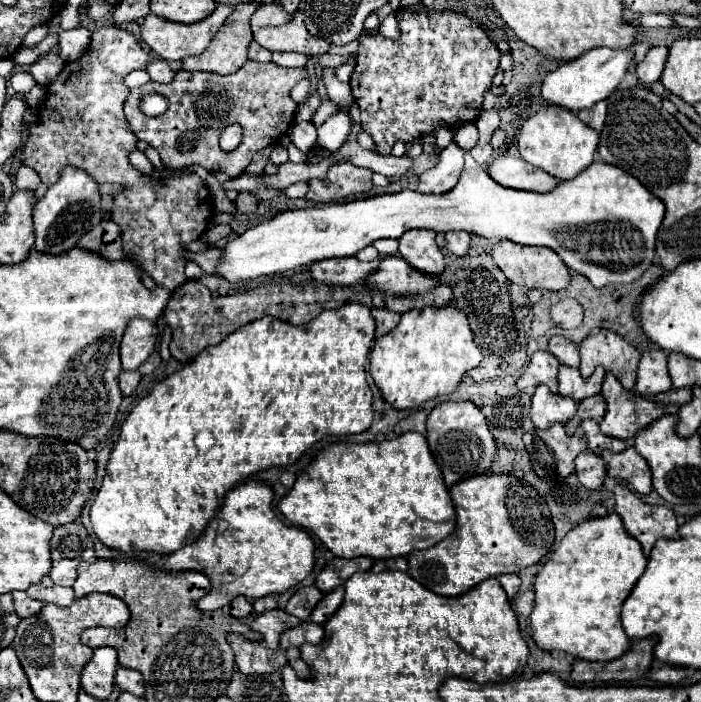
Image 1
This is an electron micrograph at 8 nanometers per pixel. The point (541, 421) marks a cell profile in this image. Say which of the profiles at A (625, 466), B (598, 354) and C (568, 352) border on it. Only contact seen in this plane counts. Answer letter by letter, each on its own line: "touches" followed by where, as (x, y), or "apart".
A: apart
B: apart
C: apart

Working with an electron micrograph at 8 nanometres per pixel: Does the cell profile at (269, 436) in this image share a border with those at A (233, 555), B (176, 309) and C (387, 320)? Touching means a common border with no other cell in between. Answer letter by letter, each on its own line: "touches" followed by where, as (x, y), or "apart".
A: touches (212, 518)
B: touches (253, 321)
C: touches (374, 321)

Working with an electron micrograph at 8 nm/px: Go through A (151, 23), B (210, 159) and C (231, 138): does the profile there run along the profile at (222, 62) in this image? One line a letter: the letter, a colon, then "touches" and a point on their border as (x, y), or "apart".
A: touches (211, 39)
B: touches (214, 71)
C: apart

